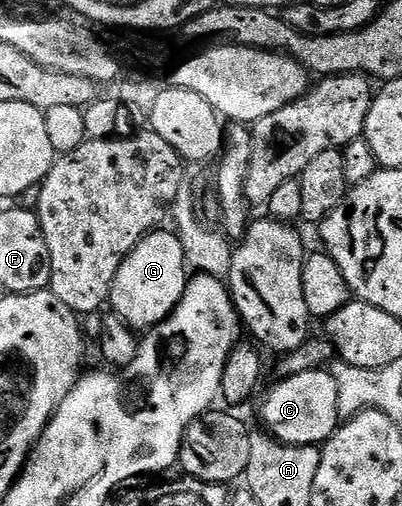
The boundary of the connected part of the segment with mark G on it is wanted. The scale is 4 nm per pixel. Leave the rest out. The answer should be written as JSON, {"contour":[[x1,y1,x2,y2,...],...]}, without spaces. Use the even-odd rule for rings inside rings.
{"contour":[[158,228,139,240,123,264,119,264,119,272,115,272,108,305,112,313,120,317,133,332,148,332,167,320,185,291,187,267,183,244,172,229,165,229]]}

